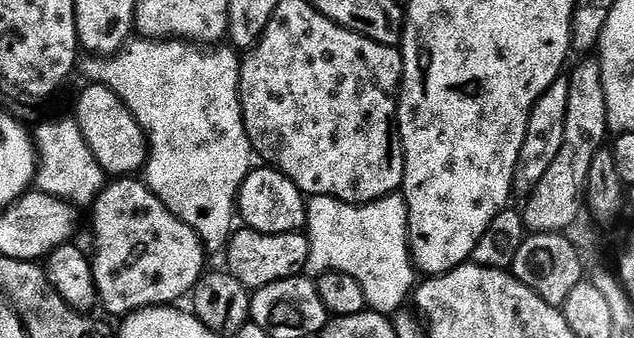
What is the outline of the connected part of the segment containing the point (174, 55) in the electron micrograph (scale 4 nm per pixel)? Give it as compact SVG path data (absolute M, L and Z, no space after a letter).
M132 36L118 53L106 59L91 59L87 81L109 87L125 103L147 136L145 184L181 223L185 223L202 243L208 254L222 254L237 225L239 188L250 175L257 154L245 131L239 98L241 57L234 48L204 47L184 39L156 39Z

